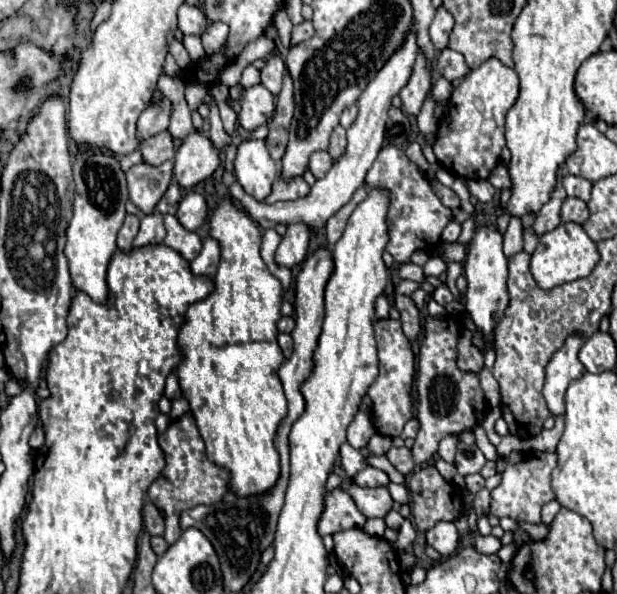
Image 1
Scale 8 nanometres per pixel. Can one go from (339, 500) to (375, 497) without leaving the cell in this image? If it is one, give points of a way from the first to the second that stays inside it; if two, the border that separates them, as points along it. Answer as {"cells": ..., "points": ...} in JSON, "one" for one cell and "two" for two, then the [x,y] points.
{"cells":"two","points":[[344,486],[350,498],[353,498],[358,510],[367,519]]}

